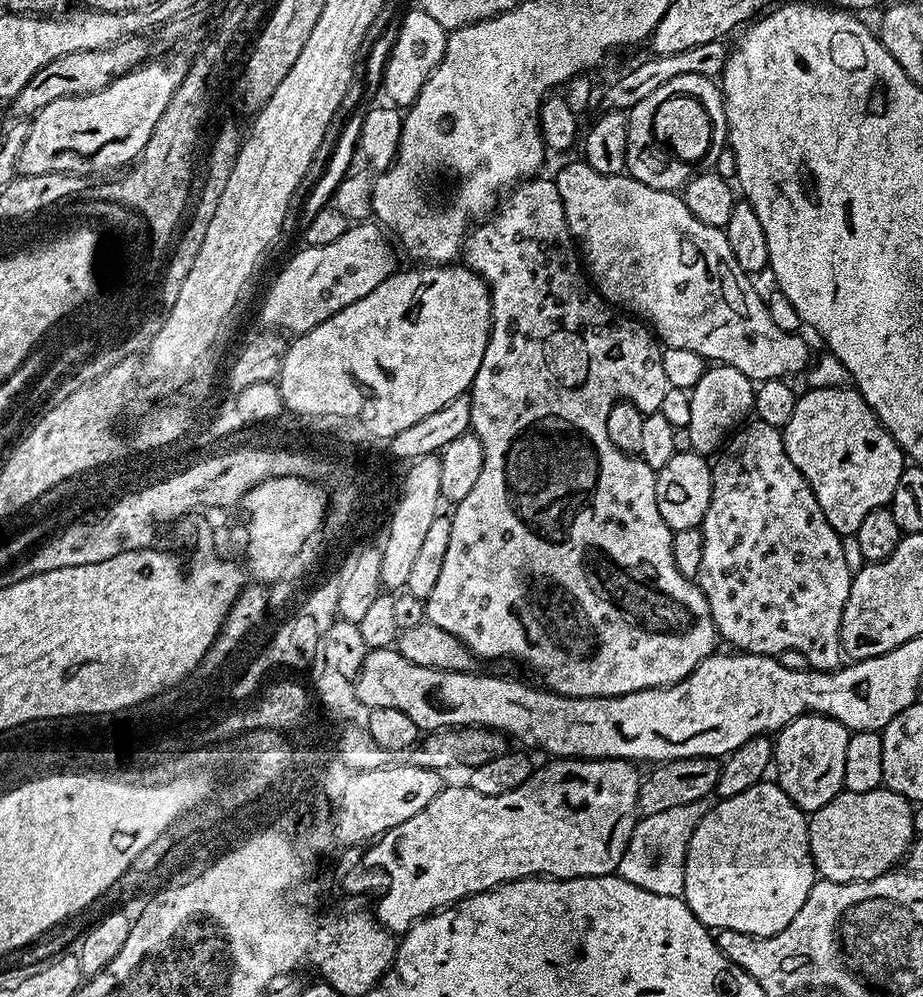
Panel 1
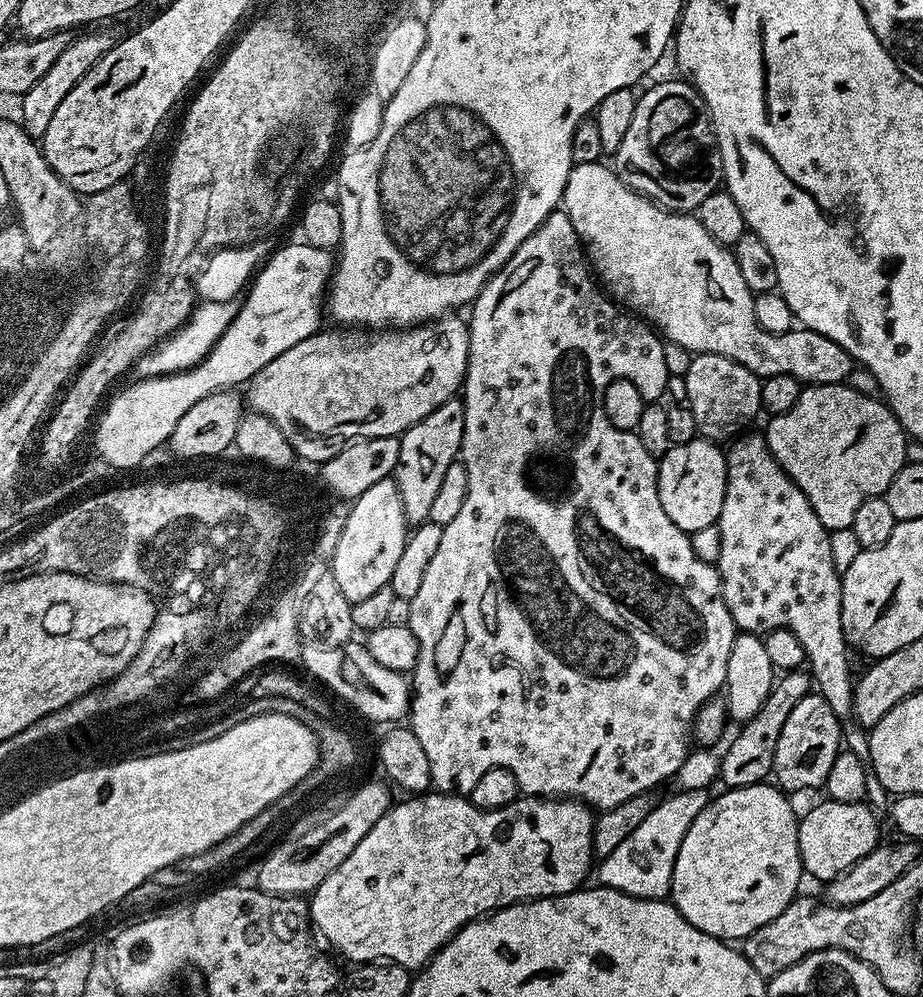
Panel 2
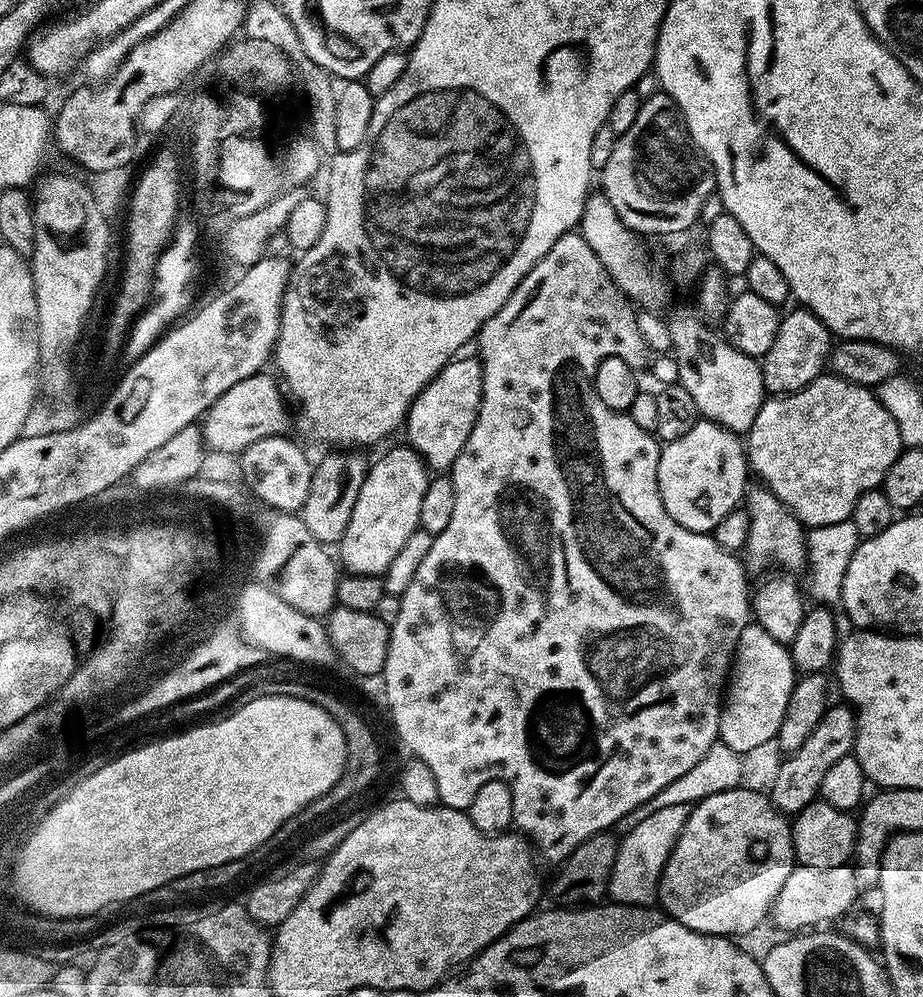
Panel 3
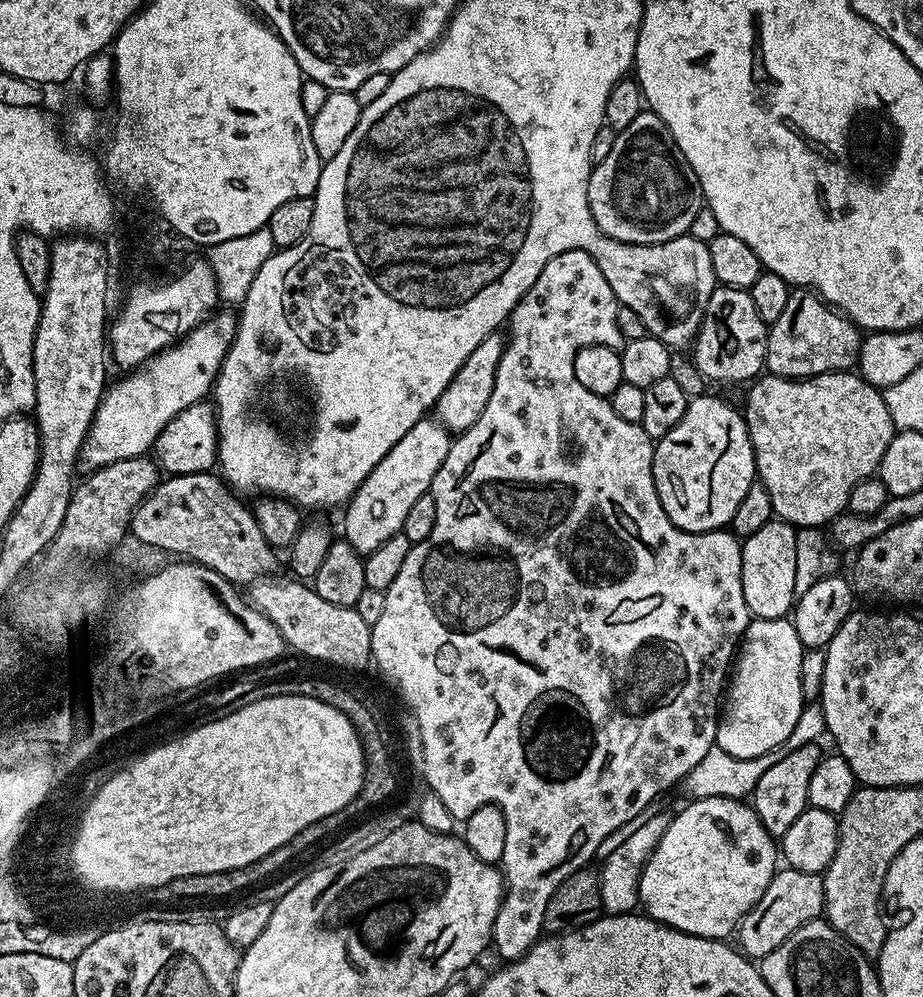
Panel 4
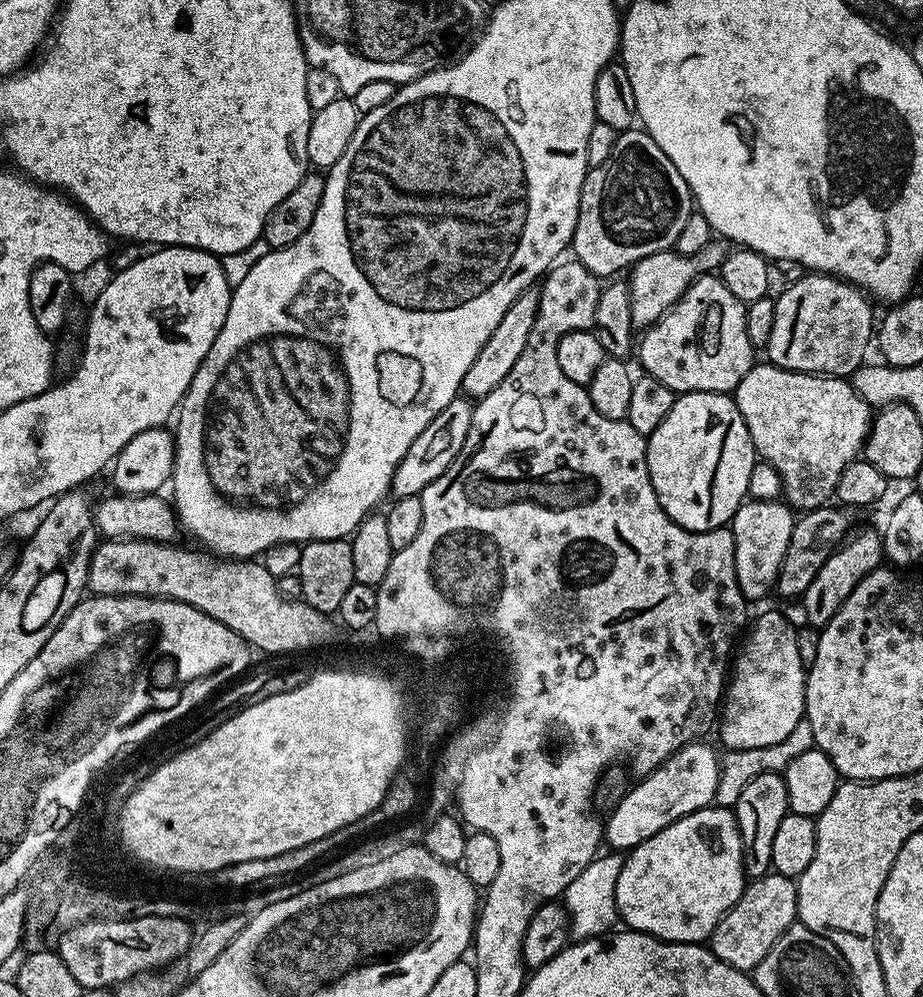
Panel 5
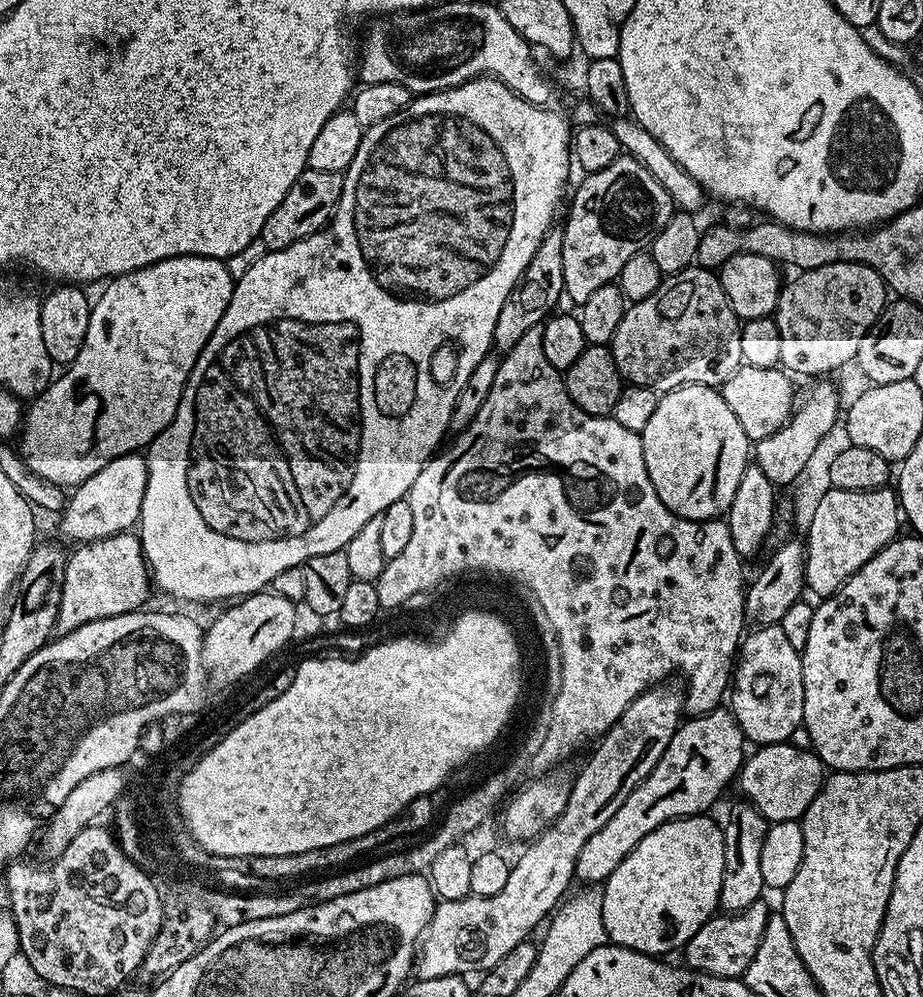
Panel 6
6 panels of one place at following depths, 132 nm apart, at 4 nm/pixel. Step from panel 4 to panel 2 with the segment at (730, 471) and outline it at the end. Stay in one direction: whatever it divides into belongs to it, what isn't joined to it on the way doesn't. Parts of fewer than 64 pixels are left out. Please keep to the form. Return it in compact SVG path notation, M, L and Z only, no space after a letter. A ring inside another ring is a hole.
M697 438L685 444L673 444L666 455L659 457L656 489L662 510L666 510L670 522L683 532L697 532L720 519L726 494L726 462L725 453L715 446L711 439Z

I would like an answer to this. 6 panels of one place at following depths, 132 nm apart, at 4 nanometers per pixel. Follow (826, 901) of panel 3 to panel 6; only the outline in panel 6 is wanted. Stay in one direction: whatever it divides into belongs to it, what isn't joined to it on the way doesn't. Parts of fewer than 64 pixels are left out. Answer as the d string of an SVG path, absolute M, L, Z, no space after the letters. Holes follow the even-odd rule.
M758 899L741 912L717 914L711 920L707 920L702 930L698 930L698 934L694 934L694 938L690 938L690 942L684 944L683 963L696 972L705 972L711 976L721 976L731 980L743 977L766 930L770 909L764 903L763 899Z

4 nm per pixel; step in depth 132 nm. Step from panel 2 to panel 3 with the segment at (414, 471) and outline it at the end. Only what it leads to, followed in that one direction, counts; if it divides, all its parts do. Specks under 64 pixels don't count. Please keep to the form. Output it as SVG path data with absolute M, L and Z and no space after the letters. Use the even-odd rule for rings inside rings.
M475 355L449 359L448 365L420 391L408 407L407 443L433 473L444 474L462 454L470 430L480 413L482 402L482 366Z

